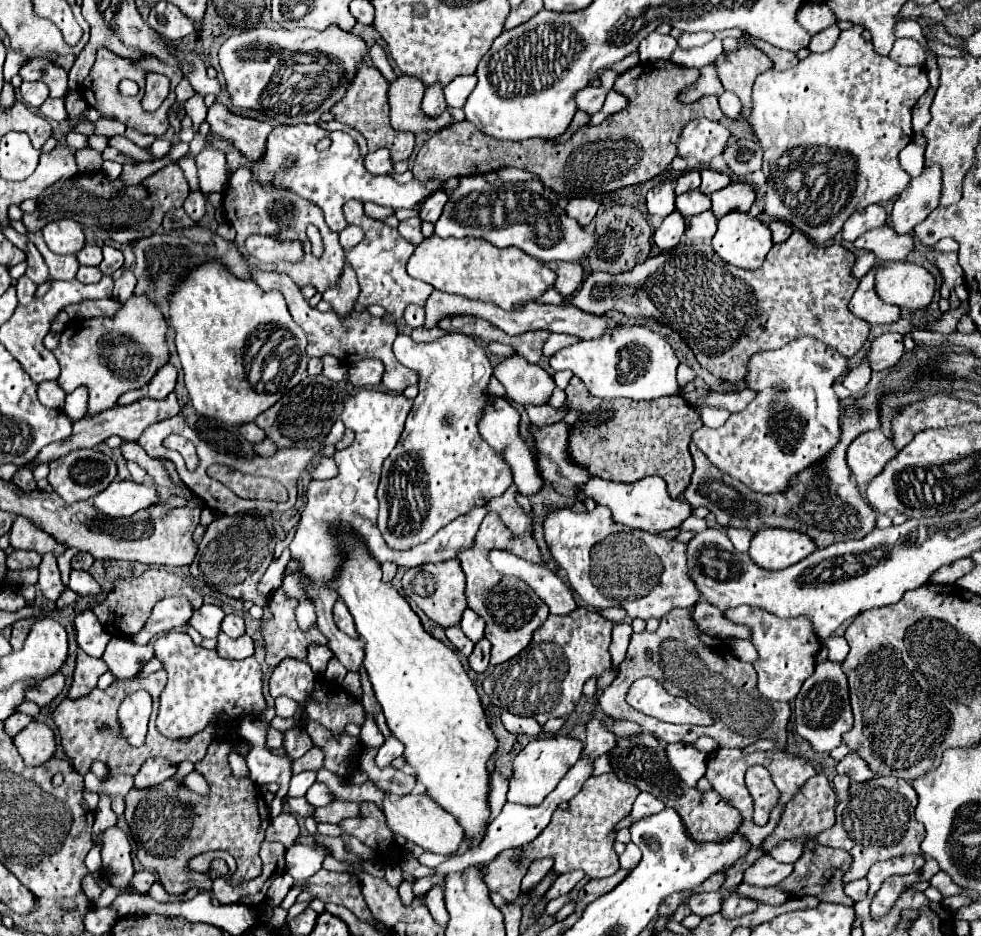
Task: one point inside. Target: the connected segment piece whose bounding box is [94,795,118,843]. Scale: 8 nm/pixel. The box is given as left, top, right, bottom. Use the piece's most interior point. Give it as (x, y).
(105, 818)

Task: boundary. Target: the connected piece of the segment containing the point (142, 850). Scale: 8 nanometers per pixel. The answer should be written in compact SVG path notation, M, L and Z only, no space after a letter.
M212 741L206 757L198 763L198 771L210 781L208 795L198 795L188 787L178 785L174 779L168 779L154 789L132 789L124 797L124 817L138 845L136 857L144 869L158 873L168 893L182 893L188 889L190 871L186 869L186 861L206 851L228 851L238 863L234 875L238 881L256 877L262 869L258 851L270 823L270 813L260 787L232 775L228 765L230 749L230 743L226 741Z

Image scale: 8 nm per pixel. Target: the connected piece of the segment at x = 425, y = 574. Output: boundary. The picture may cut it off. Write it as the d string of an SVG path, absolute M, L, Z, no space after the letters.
M450 559L444 563L426 563L422 567L412 567L402 577L404 593L416 601L416 605L440 627L452 627L460 623L466 605L466 577L458 559Z

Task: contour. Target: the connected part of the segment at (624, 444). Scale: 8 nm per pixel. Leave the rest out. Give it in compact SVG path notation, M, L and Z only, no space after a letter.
M578 377L570 379L566 387L566 395L568 395L568 401L564 403L564 407L580 409L582 423L584 423L584 425L576 425L576 429L570 431L570 455L574 457L576 463L588 467L590 475L602 477L606 481L622 481L622 483L632 483L646 475L658 475L666 481L668 493L672 499L678 499L686 491L692 477L692 457L690 457L688 445L690 445L692 433L702 425L702 421L698 413L680 395L658 397L652 401L636 401L626 397L600 399L590 395L586 385Z

